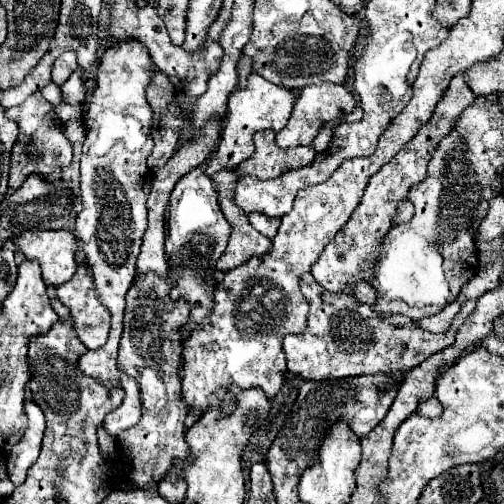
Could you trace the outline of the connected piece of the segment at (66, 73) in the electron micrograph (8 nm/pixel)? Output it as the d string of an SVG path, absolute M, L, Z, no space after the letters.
M66 51L62 53L54 65L52 65L52 81L56 85L62 85L74 71L76 71L78 63L76 63L76 53L74 51Z

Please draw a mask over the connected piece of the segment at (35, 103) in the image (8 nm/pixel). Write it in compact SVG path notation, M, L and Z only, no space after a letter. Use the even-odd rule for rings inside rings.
M40 91L32 93L22 105L6 109L6 117L18 123L18 139L12 149L12 165L10 165L10 189L18 189L22 179L28 175L50 175L56 169L66 169L72 161L72 143L64 137L62 123L54 111L54 105L48 103Z

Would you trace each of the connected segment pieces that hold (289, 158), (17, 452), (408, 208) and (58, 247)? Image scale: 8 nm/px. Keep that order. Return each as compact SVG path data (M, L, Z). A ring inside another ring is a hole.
M274 131L254 133L254 145L256 145L254 155L236 169L240 177L242 175L278 177L284 171L312 165L316 157L316 151L312 147L290 147L290 149L278 147L274 139Z
M26 403L24 413L28 417L26 433L24 433L22 441L12 447L12 451L8 455L8 461L6 461L8 475L10 475L10 481L14 485L24 483L30 465L38 459L42 435L44 435L44 427L46 427L46 419L42 415L42 409L36 403Z
M402 199L402 201L398 201L398 213L396 213L396 217L392 219L392 223L398 225L398 223L402 223L402 221L408 221L412 215L414 215L414 205L412 205L408 199Z
M68 231L18 233L12 237L18 251L28 261L38 261L46 285L60 287L76 273L76 239Z

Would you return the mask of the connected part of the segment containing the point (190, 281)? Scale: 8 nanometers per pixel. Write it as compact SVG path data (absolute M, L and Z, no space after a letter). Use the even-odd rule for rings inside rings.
M200 163L196 169L186 173L174 187L168 207L168 239L166 239L166 257L172 267L172 291L170 299L184 299L192 309L188 323L182 325L180 337L182 343L200 327L200 323L214 309L214 291L218 287L216 275L224 275L216 269L218 257L224 253L224 247L230 237L230 223L224 219L218 205L218 191L210 175L206 175L206 163Z

